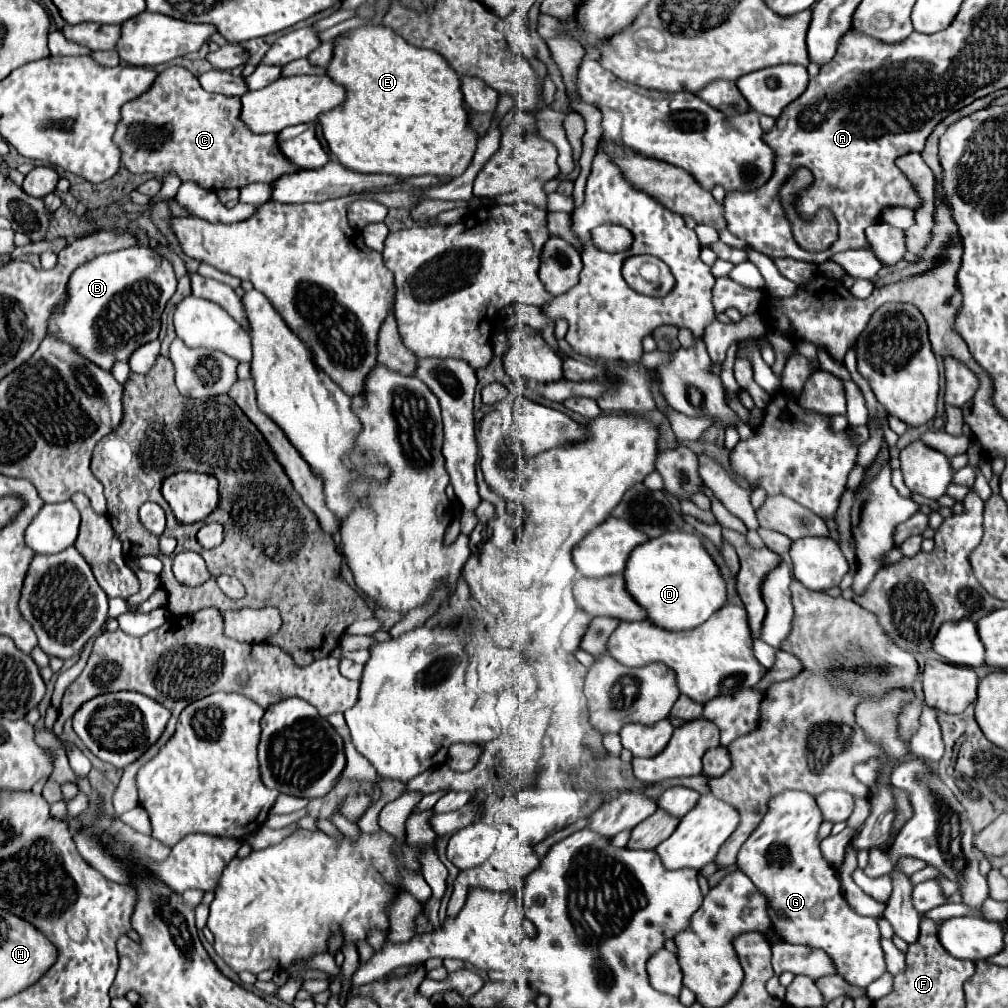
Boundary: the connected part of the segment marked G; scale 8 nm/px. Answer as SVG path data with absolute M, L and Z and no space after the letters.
M784 791L770 801L770 809L764 815L762 823L754 829L748 841L742 845L738 853L738 867L754 881L758 891L770 899L770 919L774 919L772 927L778 937L792 945L806 945L814 949L826 951L830 955L836 975L840 975L846 983L856 987L868 987L880 975L886 973L884 953L880 947L880 929L874 917L858 915L842 893L842 883L834 867L828 865L820 851L818 827L822 823L820 809L814 799L810 799L804 791Z

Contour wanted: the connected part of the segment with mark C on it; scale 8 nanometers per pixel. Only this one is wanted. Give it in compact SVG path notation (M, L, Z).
M168 67L158 75L150 91L122 107L122 121L118 123L114 135L114 141L122 149L122 165L126 165L126 169L132 173L154 173L158 179L162 179L170 171L176 171L182 177L182 181L196 181L200 187L208 191L218 191L222 187L240 189L254 181L272 183L274 179L278 179L278 175L300 171L300 167L294 167L278 151L278 135L276 133L254 135L246 127L246 123L240 121L240 109L242 109L240 99L208 93L202 89L198 79L184 67Z

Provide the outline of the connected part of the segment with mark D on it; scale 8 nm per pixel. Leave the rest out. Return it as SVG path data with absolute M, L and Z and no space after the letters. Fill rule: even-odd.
M674 531L674 533L666 533L662 537L642 543L642 547L636 547L632 551L624 577L626 577L626 587L628 587L630 595L646 609L648 619L670 631L694 629L694 627L702 625L702 621L706 621L714 611L718 611L726 603L726 581L724 581L718 565L710 557L710 553L706 551L704 543L700 541L700 537L696 537L692 533Z

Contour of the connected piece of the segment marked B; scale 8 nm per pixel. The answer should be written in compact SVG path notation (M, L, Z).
M128 247L98 255L92 261L78 267L74 275L70 275L66 285L66 299L54 309L50 317L48 335L74 345L74 351L78 351L78 355L90 359L90 363L96 363L104 371L112 371L116 361L128 363L130 355L138 347L142 347L142 343L150 343L158 337L160 317L174 291L176 275L172 265L164 257L156 255L150 247Z

